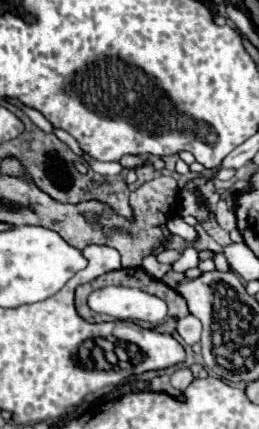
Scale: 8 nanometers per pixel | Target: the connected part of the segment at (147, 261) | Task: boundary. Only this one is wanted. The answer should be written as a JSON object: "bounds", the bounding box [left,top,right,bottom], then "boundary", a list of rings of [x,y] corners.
{"bounds":[142,254,172,280],"boundary":[[[154,254],[144,256],[144,264],[142,264],[142,266],[144,266],[144,272],[146,272],[150,278],[154,278],[154,280],[162,280],[162,276],[172,270],[172,264],[160,264],[160,262],[154,258]]]}

